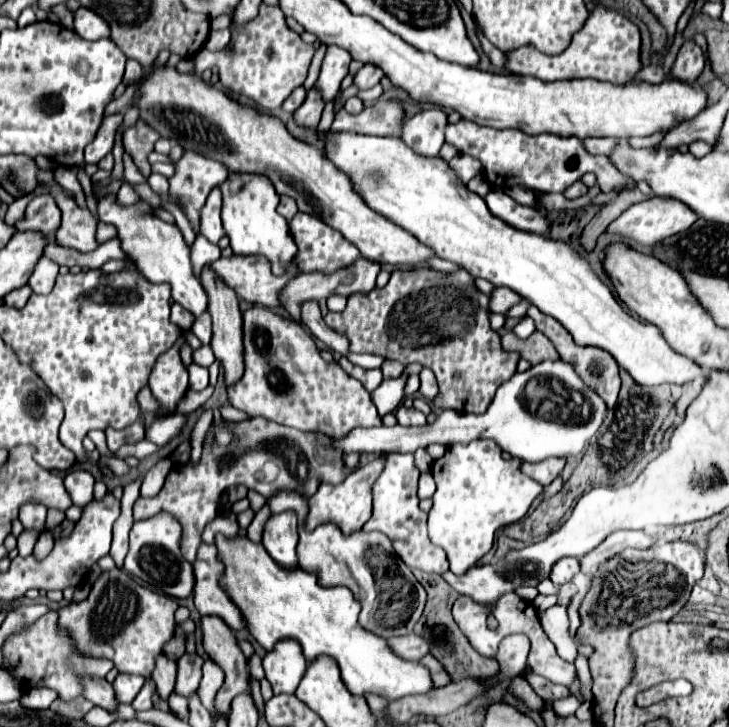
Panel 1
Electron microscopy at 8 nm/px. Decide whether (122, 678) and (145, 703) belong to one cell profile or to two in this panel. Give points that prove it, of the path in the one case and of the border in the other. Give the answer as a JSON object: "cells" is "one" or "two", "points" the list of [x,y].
{"cells":"two","points":[[131,704],[135,700],[135,697],[139,694],[139,691],[141,691],[142,686],[146,682]]}

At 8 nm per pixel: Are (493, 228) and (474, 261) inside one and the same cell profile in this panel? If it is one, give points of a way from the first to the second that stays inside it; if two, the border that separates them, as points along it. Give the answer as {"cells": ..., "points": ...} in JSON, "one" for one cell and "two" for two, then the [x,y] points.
{"cells":"one","points":[[479,244]]}

